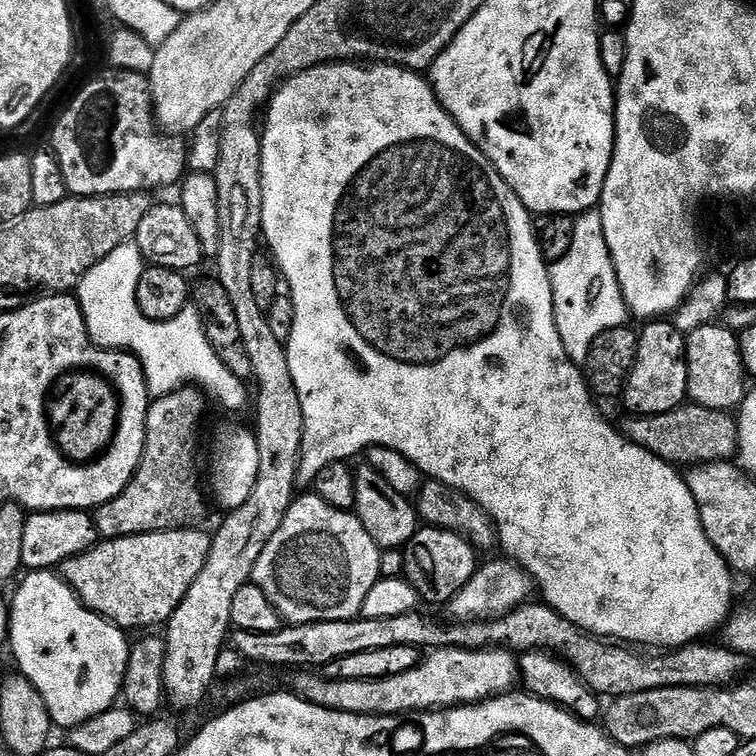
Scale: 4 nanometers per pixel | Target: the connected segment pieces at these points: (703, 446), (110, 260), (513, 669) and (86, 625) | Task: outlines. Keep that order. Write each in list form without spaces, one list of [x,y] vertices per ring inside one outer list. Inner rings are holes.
[[[691,402],[676,408],[673,412],[657,416],[633,415],[622,427],[623,435],[632,443],[642,446],[650,454],[673,466],[695,466],[697,464],[718,464],[733,459],[738,448],[737,417],[713,408],[703,408]]]
[[[135,242],[118,246],[106,258],[89,269],[80,279],[78,299],[80,309],[84,312],[84,321],[88,327],[88,337],[101,350],[124,350],[124,324],[128,320],[145,320],[142,310],[138,310],[136,291],[142,278],[146,261],[140,247]]]
[[[438,648],[429,651],[406,674],[381,680],[319,680],[316,674],[297,676],[300,677],[294,685],[295,691],[312,704],[363,716],[399,717],[400,712],[423,714],[429,710],[475,704],[507,693],[517,683],[518,660],[511,651],[502,648]]]
[[[32,570],[23,577],[24,585],[10,600],[8,618],[8,643],[10,652],[16,655],[19,671],[38,690],[46,702],[48,717],[57,729],[71,730],[108,711],[117,703],[124,686],[128,665],[130,640],[110,621],[91,612],[73,592],[69,584],[52,570]]]

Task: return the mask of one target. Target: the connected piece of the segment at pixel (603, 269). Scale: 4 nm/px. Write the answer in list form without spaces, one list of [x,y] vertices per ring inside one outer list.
[[[589,210],[577,215],[575,221],[574,238],[570,242],[570,250],[562,259],[551,265],[550,275],[552,277],[552,305],[556,311],[558,334],[566,346],[568,356],[576,365],[580,366],[588,359],[588,351],[592,349],[593,342],[603,332],[621,327],[627,321],[624,319],[629,319],[630,313],[628,307],[624,305],[624,295],[616,277],[612,255],[606,246],[606,234],[604,233],[599,211]]]

